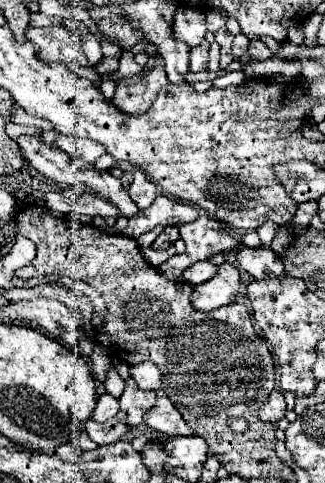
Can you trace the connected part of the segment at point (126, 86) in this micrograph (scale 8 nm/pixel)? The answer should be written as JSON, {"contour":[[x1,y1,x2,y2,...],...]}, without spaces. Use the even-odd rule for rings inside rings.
{"contour":[[164,61,148,71,146,75,134,75,134,77,124,77,118,81,116,93,114,93,114,105,128,113,128,115,140,115,150,109,150,105,156,101,158,91,168,83,166,71,164,71]]}

